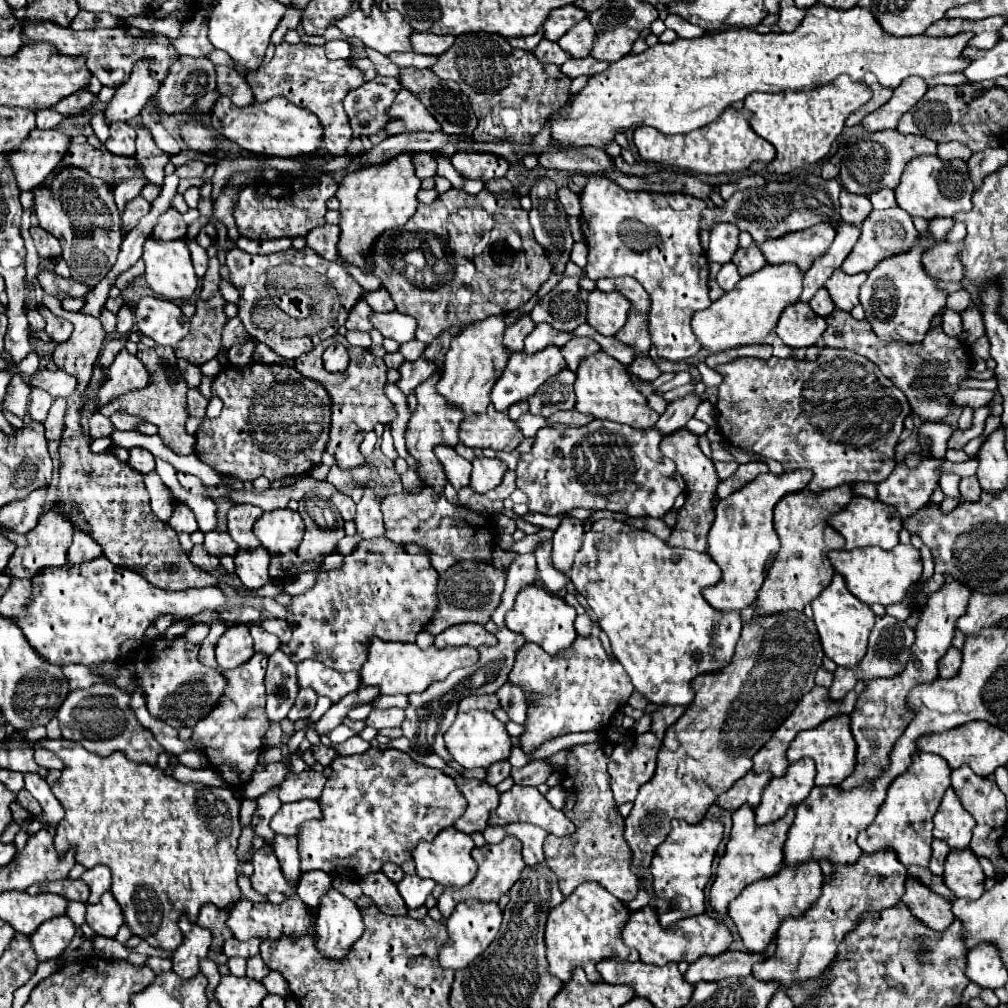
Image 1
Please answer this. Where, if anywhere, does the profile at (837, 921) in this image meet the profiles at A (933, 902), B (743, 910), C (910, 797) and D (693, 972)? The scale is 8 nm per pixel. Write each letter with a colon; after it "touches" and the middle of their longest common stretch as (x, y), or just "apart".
A: touches (904, 889)
B: touches (801, 914)
C: touches (889, 851)
D: touches (763, 960)

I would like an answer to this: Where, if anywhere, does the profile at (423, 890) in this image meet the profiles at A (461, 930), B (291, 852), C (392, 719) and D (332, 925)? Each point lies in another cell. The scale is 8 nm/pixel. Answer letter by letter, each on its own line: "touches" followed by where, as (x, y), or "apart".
A: apart
B: apart
C: apart
D: apart

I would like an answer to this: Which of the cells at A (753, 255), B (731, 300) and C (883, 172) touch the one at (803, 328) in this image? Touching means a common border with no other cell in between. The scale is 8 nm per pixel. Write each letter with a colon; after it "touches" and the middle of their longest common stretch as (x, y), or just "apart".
A: apart
B: touches (783, 311)
C: apart

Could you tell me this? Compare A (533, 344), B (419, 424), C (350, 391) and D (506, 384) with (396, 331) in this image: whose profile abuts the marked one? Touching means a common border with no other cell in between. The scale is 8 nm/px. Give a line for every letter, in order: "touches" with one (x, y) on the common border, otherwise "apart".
A: apart
B: apart
C: apart
D: apart

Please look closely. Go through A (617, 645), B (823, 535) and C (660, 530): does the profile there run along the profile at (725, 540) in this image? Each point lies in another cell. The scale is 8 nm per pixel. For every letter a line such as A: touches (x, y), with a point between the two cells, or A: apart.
A: touches (715, 584)
B: touches (778, 538)
C: apart

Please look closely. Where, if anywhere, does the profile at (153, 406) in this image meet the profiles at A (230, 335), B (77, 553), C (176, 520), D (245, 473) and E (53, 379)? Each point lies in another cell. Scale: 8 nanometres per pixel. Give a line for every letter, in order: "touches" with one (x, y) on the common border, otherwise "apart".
A: apart
B: apart
C: apart
D: touches (194, 443)
E: apart

